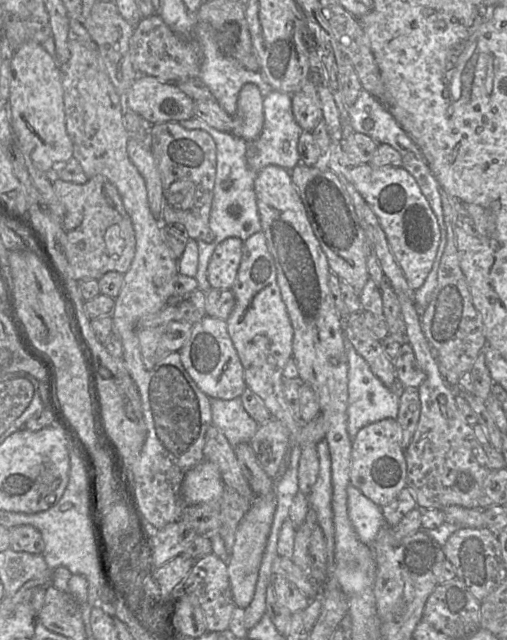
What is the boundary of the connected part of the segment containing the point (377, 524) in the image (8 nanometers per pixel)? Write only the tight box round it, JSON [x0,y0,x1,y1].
[347,485,385,544]

